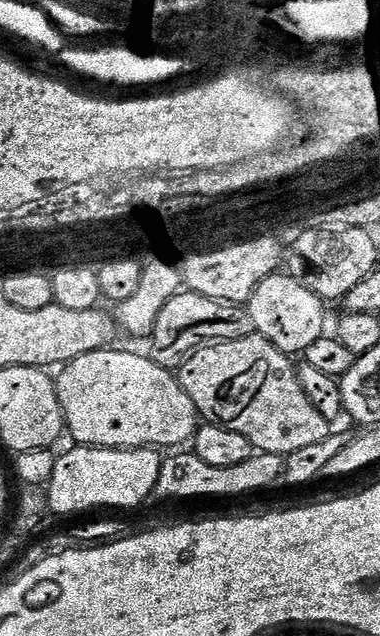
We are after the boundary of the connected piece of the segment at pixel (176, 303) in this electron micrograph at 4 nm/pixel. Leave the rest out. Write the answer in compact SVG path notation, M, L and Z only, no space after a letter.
M182 290L175 298L171 298L171 302L167 302L167 306L163 306L163 310L159 310L153 335L147 340L147 355L160 368L173 370L196 348L222 340L238 340L244 336L252 336L254 332L248 307L225 304L215 298L203 298L203 294Z

